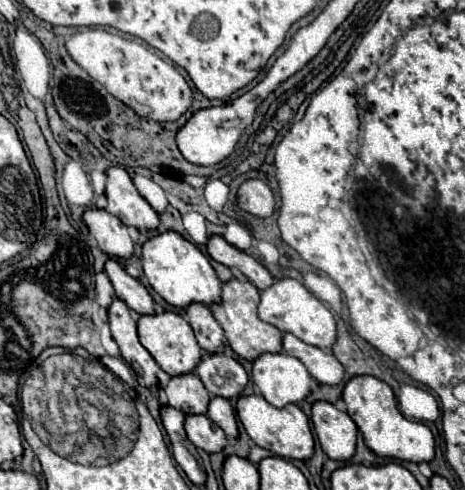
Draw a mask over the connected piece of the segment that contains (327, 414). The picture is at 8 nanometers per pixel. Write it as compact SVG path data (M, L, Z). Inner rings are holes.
M316 401L312 407L312 423L322 451L334 461L348 461L356 451L358 427L348 413L330 403Z

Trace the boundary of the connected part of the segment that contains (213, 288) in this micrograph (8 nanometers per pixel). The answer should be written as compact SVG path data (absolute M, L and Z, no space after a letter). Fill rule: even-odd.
M168 231L158 237L152 237L142 247L142 267L148 283L154 287L154 291L172 307L186 309L192 303L200 305L212 305L220 303L222 285L210 265L210 261L200 253L200 249L186 241L182 235Z

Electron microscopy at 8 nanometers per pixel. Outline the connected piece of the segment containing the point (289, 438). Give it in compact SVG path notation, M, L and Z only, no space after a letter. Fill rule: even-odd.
M248 395L248 397L238 399L236 411L246 433L258 447L264 447L284 459L306 461L314 455L314 437L308 425L308 417L298 405L286 405L282 409L276 409L262 395Z

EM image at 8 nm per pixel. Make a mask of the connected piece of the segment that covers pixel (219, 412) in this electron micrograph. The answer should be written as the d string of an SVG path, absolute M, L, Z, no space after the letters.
M214 397L208 405L208 417L232 439L238 439L238 425L236 425L236 417L232 411L232 405L228 403L228 399L222 397Z

